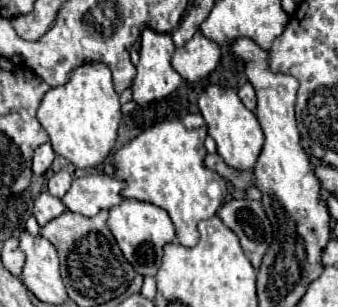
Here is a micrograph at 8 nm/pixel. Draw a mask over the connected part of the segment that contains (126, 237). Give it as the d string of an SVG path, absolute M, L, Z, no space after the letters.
M130 198L122 200L118 206L114 206L110 210L108 228L112 230L124 258L142 276L156 276L156 272L162 264L162 248L176 238L174 236L174 224L172 224L166 210L162 210L154 204L146 204L146 202L130 200Z

